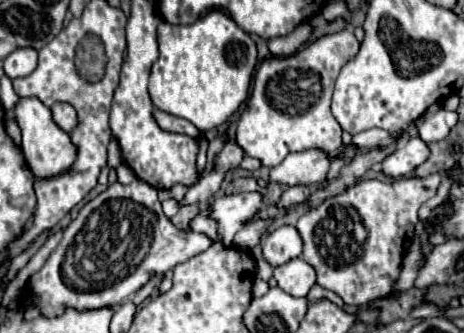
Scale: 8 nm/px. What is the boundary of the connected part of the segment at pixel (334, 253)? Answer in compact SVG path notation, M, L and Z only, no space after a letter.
M439 174L391 182L361 180L303 214L295 226L303 238L301 258L315 268L317 284L337 292L349 306L367 306L377 298L395 294L401 260L413 240L417 212L435 196L439 182Z

